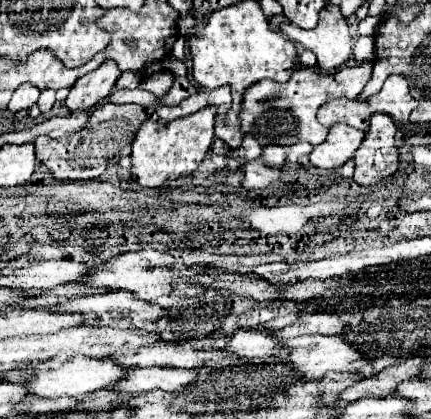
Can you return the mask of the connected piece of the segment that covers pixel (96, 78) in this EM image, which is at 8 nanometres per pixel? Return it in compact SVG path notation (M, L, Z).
M106 60L98 70L76 80L66 98L66 106L70 110L90 110L112 92L118 76L118 64L114 60Z

